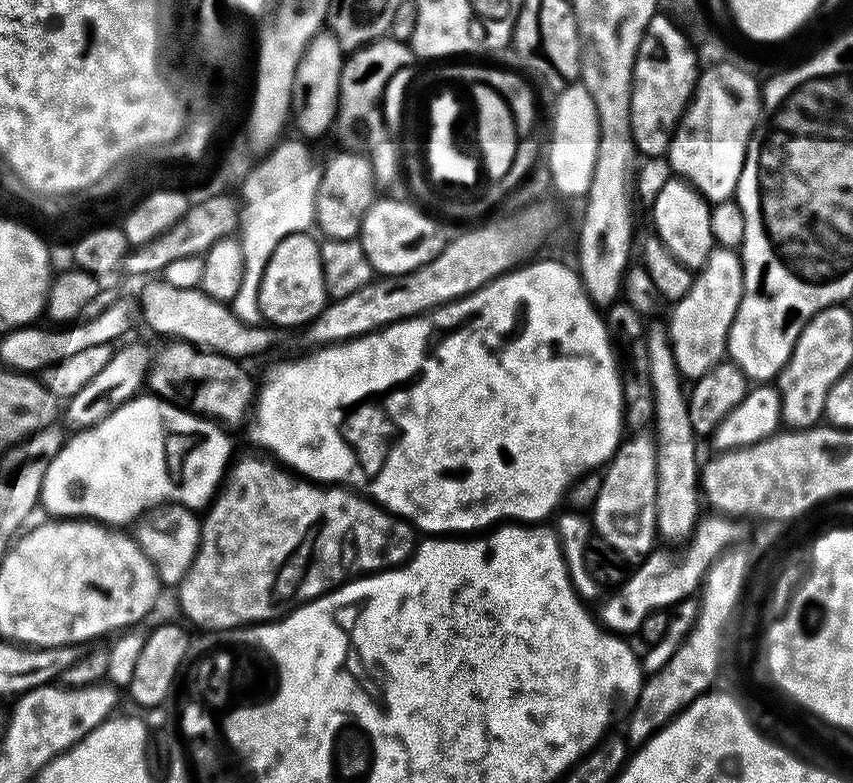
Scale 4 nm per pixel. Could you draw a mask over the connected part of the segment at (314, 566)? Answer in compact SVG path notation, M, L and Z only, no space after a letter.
M260 460L238 461L230 475L238 480L240 490L244 492L244 504L222 508L213 499L203 513L196 560L178 585L180 612L189 625L196 626L192 604L212 604L212 600L216 600L216 612L224 616L224 620L220 620L220 630L256 624L259 620L275 622L287 616L293 608L333 591L349 578L403 565L416 551L417 529L399 516L385 512L371 499L344 486L313 486L276 468L264 466Z

